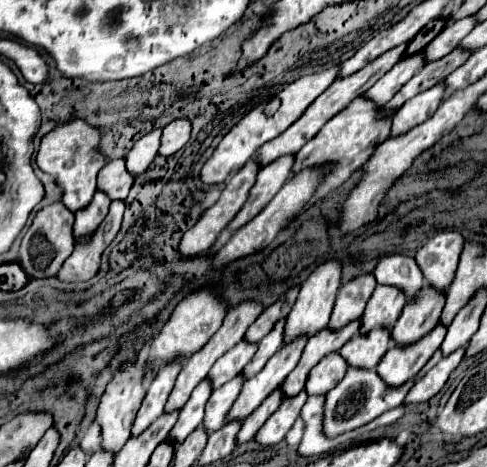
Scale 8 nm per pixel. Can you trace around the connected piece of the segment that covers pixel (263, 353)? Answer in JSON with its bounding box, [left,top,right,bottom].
[243,319,285,379]

